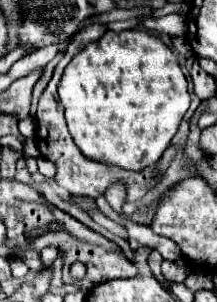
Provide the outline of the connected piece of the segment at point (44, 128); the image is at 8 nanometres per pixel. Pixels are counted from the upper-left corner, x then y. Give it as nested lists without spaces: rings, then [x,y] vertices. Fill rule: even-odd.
[[[95,23],[95,25],[89,25],[89,27],[85,27],[85,29],[79,31],[79,41],[81,41],[81,44],[76,40],[69,43],[64,56],[54,70],[51,81],[47,85],[47,89],[43,91],[43,95],[41,95],[41,99],[39,99],[37,117],[35,117],[35,119],[39,121],[39,127],[37,127],[37,131],[35,131],[35,143],[37,143],[37,147],[39,147],[39,151],[41,151],[41,155],[57,165],[55,181],[57,181],[63,189],[67,189],[69,195],[85,195],[85,197],[97,199],[97,197],[105,195],[105,191],[107,191],[111,185],[121,183],[121,185],[125,187],[125,191],[127,191],[125,201],[127,201],[127,203],[133,203],[133,201],[141,199],[141,197],[159,181],[159,177],[167,171],[171,159],[175,157],[175,147],[169,147],[169,149],[163,153],[163,157],[157,161],[157,165],[147,167],[145,171],[139,171],[139,173],[135,173],[135,171],[125,171],[125,169],[119,169],[119,167],[111,167],[111,165],[105,165],[105,163],[99,163],[99,161],[85,159],[85,157],[81,155],[79,147],[75,147],[75,143],[73,143],[73,139],[71,139],[71,135],[69,135],[69,131],[67,131],[65,117],[63,117],[63,105],[59,103],[59,93],[57,93],[57,87],[59,87],[59,81],[61,81],[64,69],[74,55],[76,55],[80,49],[83,49],[85,45],[89,45],[89,43],[101,39],[103,33],[105,33],[105,25],[97,25],[97,23]],[[157,171],[159,171],[159,177],[155,179],[153,175],[155,175]]]

